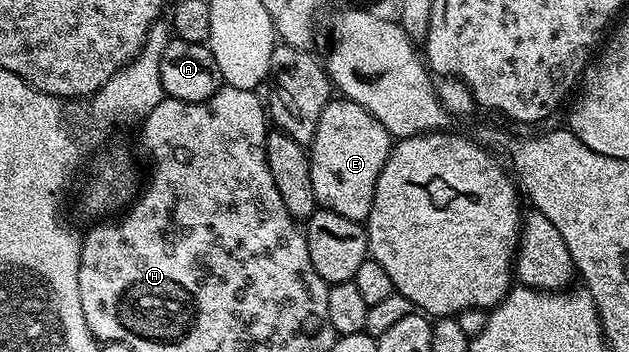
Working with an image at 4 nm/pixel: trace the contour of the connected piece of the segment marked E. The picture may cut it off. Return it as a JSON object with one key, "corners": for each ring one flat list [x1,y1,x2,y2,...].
{"corners":[[332,98,326,103,320,114,314,141,308,145,312,190,316,190,319,205,327,208,329,212,344,214,344,218,349,220,365,222,371,219,376,182,388,162,391,147,390,131,376,118,372,118,372,114,368,114,368,110,364,110,364,106,345,98]]}

